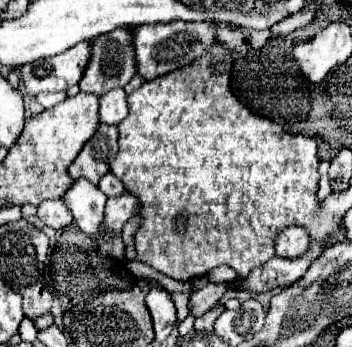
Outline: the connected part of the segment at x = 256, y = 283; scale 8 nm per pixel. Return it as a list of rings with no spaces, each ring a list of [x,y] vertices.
[[[310,244],[308,254],[302,258],[294,260],[282,260],[282,258],[272,258],[270,262],[254,268],[248,278],[246,278],[246,290],[252,292],[270,292],[278,286],[290,286],[298,278],[302,278],[308,270],[308,266],[322,254],[322,246]]]

